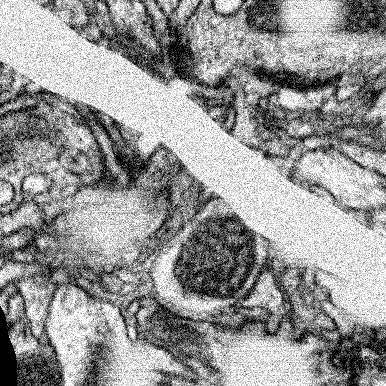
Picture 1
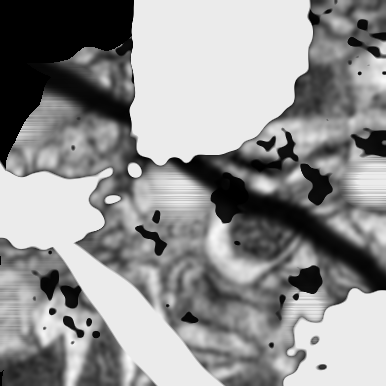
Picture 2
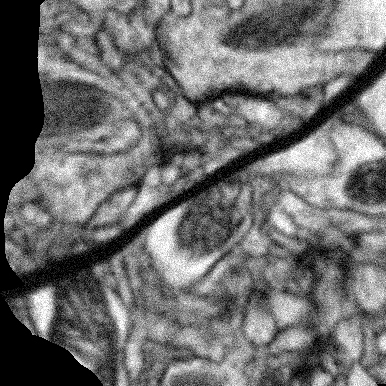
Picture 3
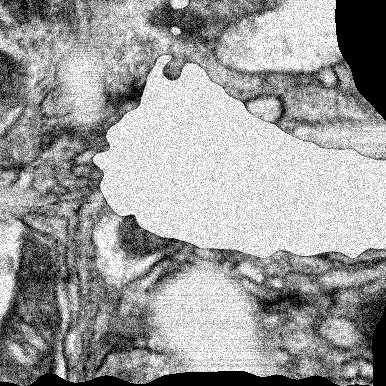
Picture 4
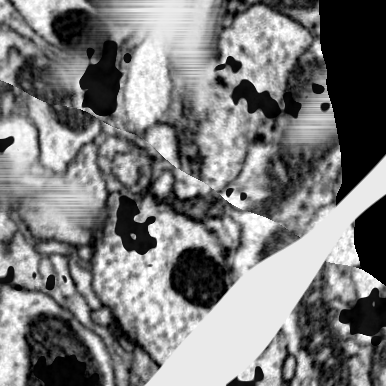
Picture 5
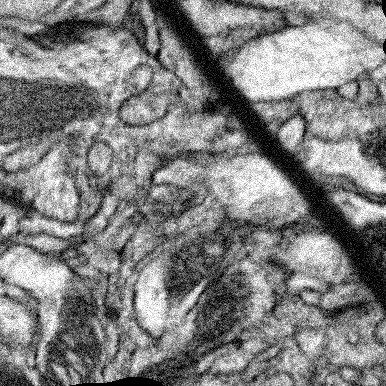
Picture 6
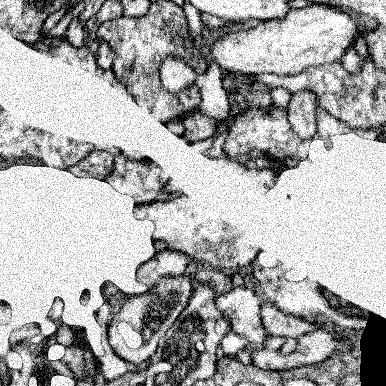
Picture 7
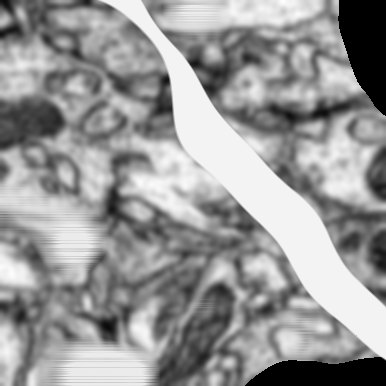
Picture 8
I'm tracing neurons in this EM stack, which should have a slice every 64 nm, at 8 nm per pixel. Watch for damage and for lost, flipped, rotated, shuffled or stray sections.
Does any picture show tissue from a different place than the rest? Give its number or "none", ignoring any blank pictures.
5

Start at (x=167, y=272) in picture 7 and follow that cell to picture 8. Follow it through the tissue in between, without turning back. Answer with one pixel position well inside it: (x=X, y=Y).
(x=131, y=257)

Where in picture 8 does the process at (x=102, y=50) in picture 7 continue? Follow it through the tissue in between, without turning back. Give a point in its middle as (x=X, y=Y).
(x=64, y=42)

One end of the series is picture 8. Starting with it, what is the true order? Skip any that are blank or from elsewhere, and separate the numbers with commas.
8, 7, 6, 4, 3, 2, 1

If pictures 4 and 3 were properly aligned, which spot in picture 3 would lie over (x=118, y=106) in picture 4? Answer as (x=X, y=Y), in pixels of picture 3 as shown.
(x=197, y=108)

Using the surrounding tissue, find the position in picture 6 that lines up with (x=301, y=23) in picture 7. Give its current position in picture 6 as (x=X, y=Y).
(x=300, y=43)

